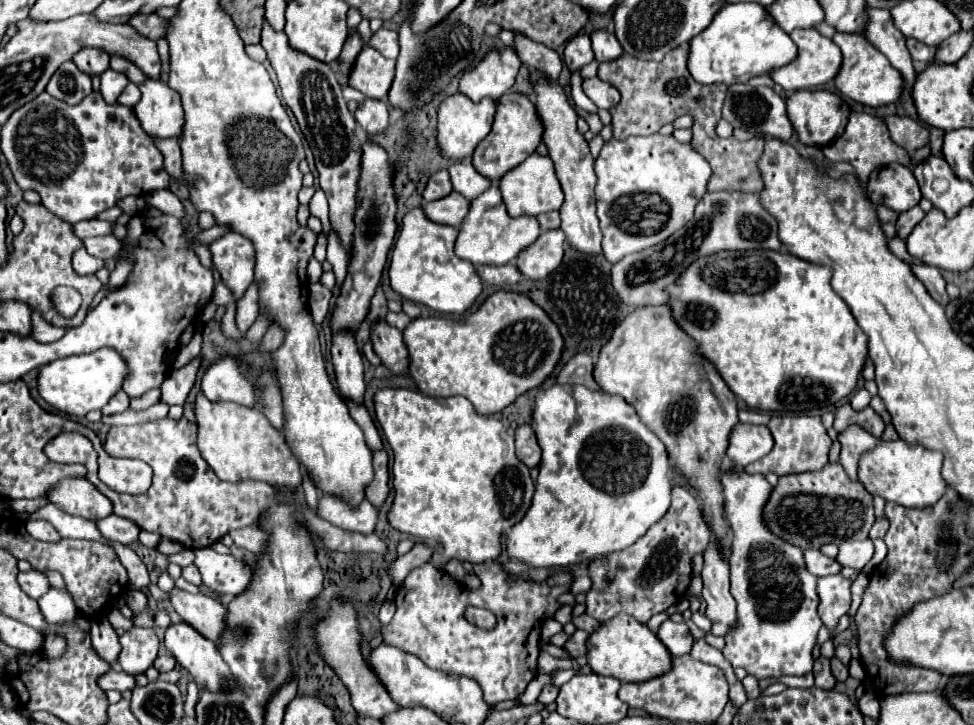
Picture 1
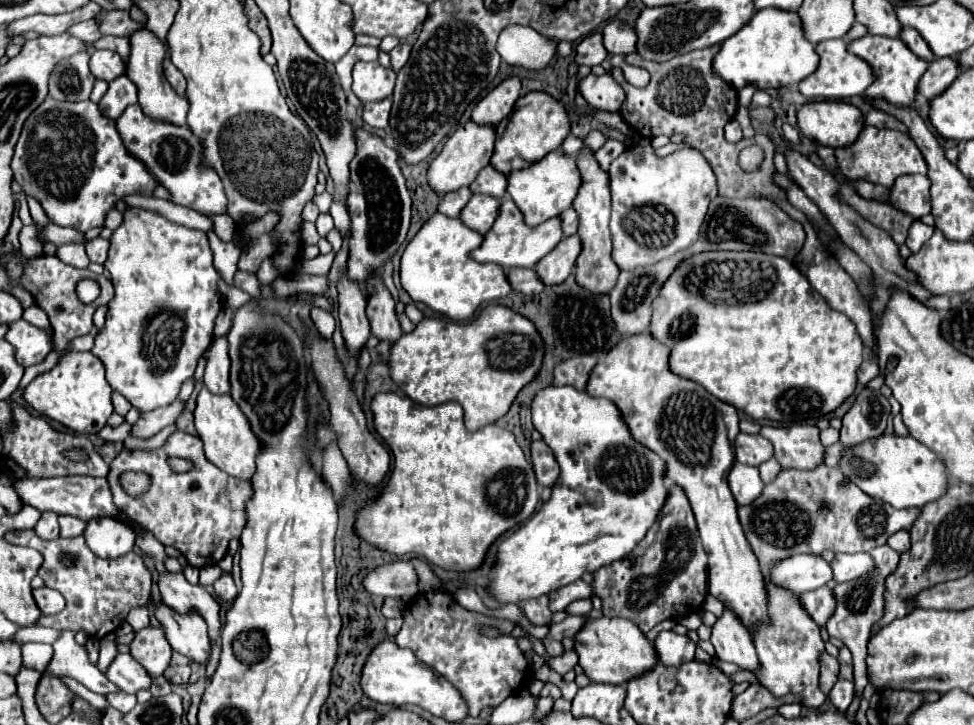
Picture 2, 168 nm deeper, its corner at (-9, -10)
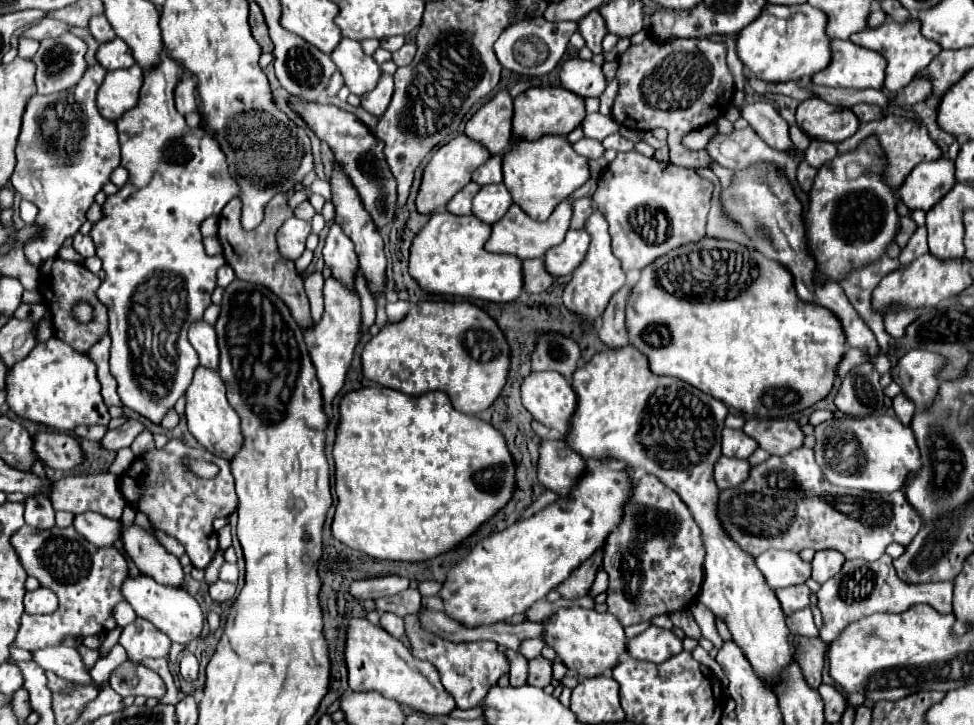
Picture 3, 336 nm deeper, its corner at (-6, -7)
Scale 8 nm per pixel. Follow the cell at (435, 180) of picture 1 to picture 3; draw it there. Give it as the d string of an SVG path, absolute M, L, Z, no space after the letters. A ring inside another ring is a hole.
M468 183L462 191L458 191L450 203L446 205L446 211L454 213L454 215L470 215L470 207L472 207L472 197L480 191L478 183Z

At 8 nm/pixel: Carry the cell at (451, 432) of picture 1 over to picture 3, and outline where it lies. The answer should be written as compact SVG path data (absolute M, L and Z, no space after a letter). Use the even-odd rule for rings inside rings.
M370 385L358 391L346 393L340 401L340 425L338 425L336 445L334 445L334 461L336 461L336 493L338 493L338 507L332 521L334 537L346 543L348 547L358 549L370 557L388 559L388 561L426 561L442 553L448 553L460 541L470 537L482 523L486 523L486 519L492 519L502 507L506 507L506 503L510 503L514 495L514 483L516 483L514 457L506 447L506 439L502 439L502 435L498 435L498 431L494 431L490 423L456 411L450 403L450 397L442 391L432 391L422 397L410 397L400 391L386 389L382 385Z

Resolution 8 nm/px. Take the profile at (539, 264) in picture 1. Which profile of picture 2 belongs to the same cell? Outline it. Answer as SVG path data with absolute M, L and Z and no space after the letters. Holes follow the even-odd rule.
M569 236L563 238L543 260L537 264L537 274L543 284L561 284L573 270L575 260L581 252L581 238Z

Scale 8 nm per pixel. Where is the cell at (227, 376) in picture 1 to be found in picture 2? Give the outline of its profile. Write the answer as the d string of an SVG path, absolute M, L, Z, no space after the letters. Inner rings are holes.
M215 336L211 346L205 350L205 386L213 394L229 394L229 356L225 336Z

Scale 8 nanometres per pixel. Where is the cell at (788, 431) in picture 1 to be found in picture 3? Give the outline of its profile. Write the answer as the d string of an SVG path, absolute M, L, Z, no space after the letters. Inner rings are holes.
M748 419L744 433L754 437L770 455L788 455L804 445L804 431L792 419Z

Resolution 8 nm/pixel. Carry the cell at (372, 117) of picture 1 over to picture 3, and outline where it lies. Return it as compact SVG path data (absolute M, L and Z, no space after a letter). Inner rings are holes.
M382 73L378 85L374 91L362 95L362 109L376 115L376 117L382 117L382 113L386 111L388 103L390 103L390 97L392 97L392 75L388 73Z

